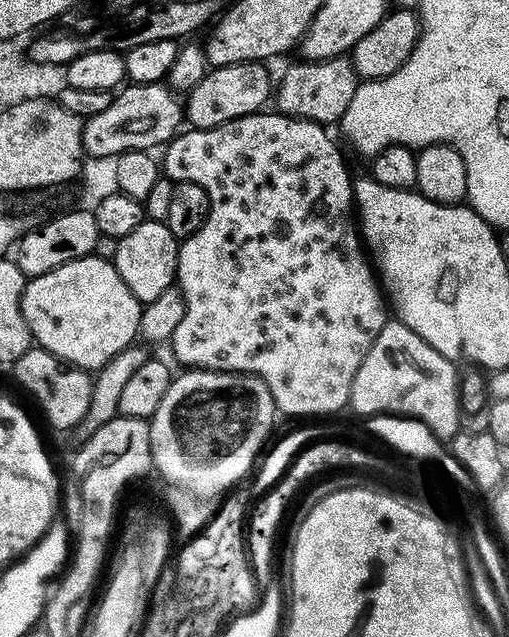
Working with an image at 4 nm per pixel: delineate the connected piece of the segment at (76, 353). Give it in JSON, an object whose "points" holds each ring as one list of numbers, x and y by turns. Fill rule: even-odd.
{"points":[[94,254,78,261,70,261,50,273,42,273,36,279,28,279,24,284,22,306,24,320,32,332,33,340,65,364,88,373,99,371,119,351,133,346,140,330,142,304,136,300,134,293,130,293,115,266,109,260,99,259]]}

